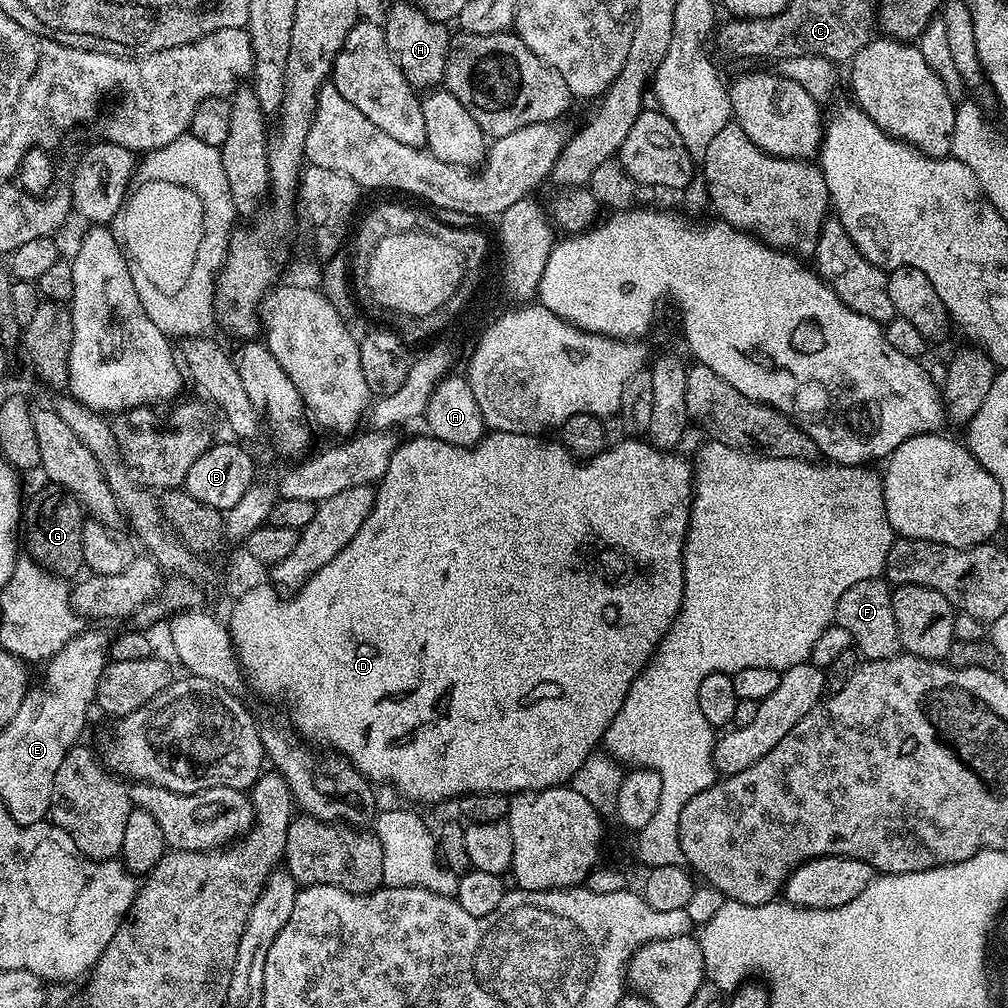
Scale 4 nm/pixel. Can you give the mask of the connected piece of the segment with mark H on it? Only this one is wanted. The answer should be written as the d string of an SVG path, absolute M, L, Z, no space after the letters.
M392 4L382 19L384 44L392 52L396 64L417 90L426 90L443 81L444 67L448 65L450 32L439 20L432 20L423 8L412 4Z

